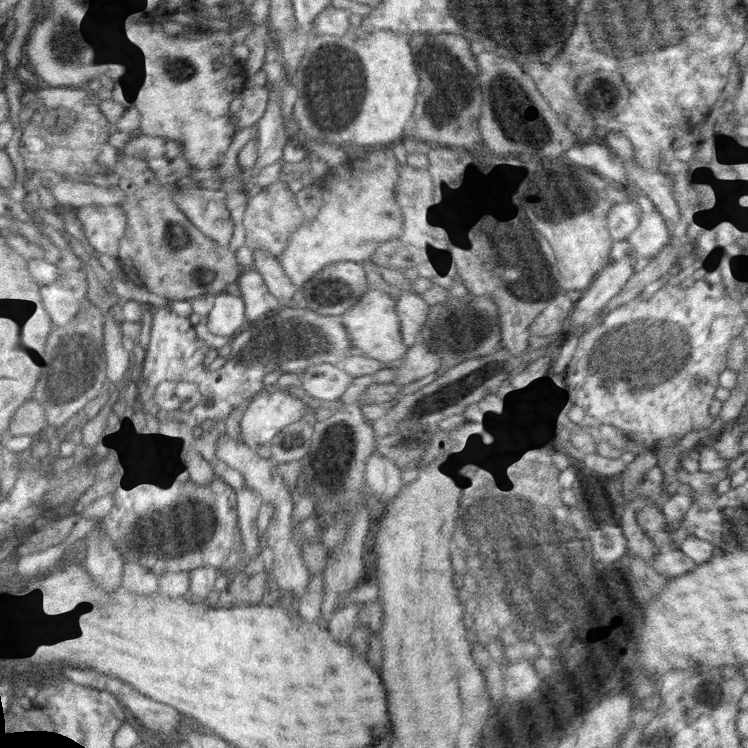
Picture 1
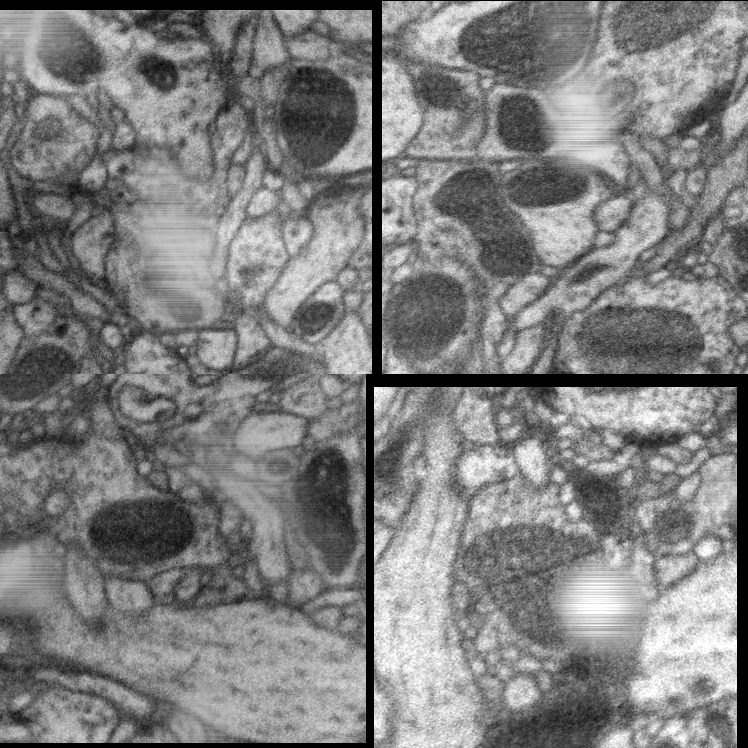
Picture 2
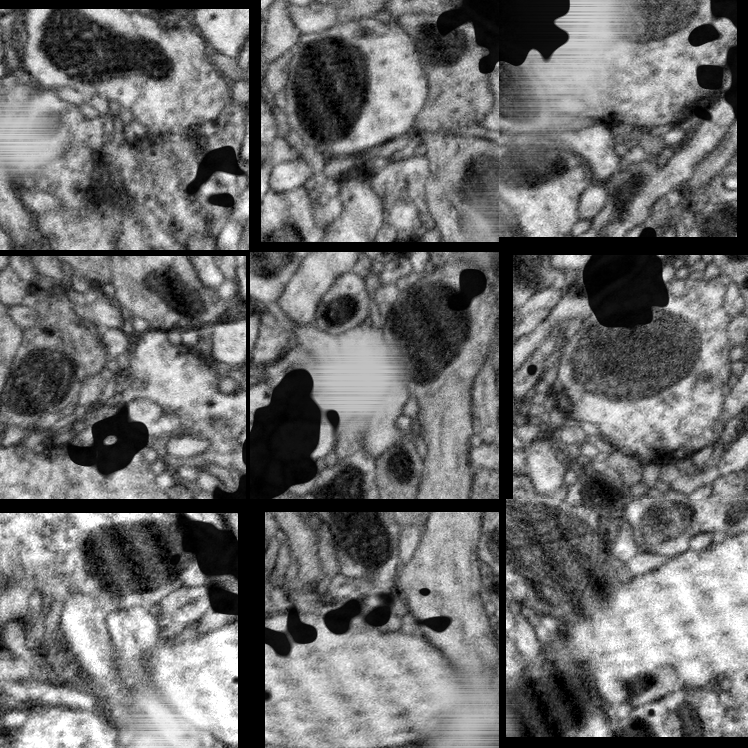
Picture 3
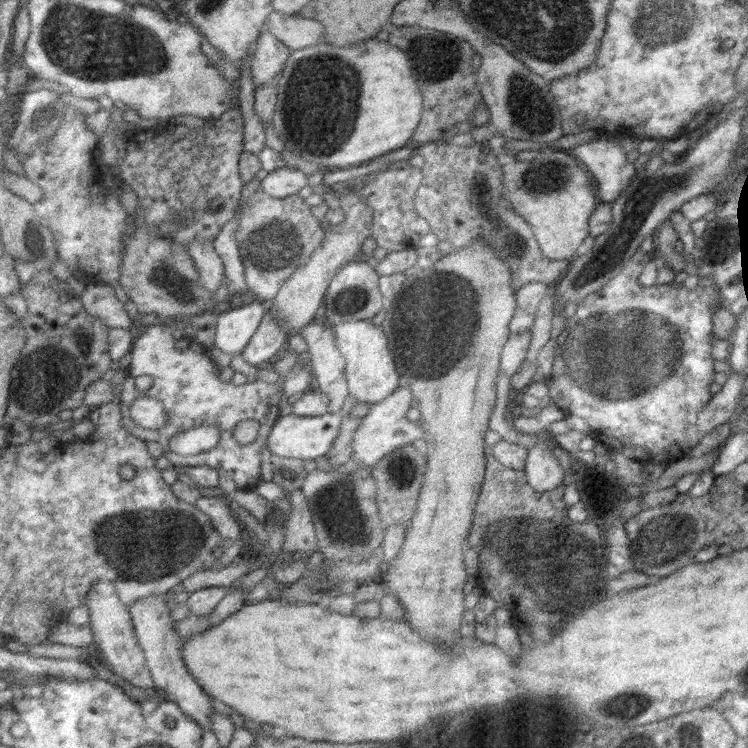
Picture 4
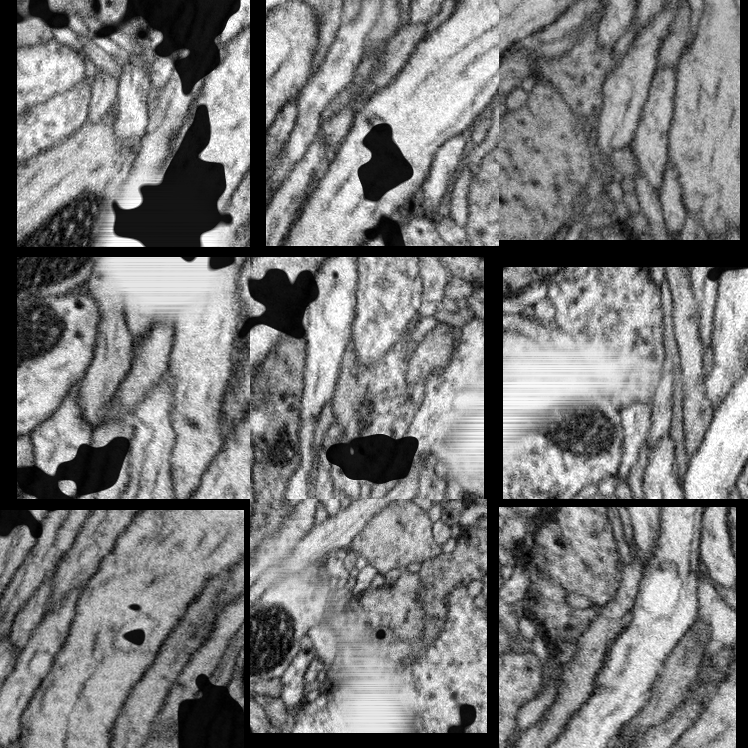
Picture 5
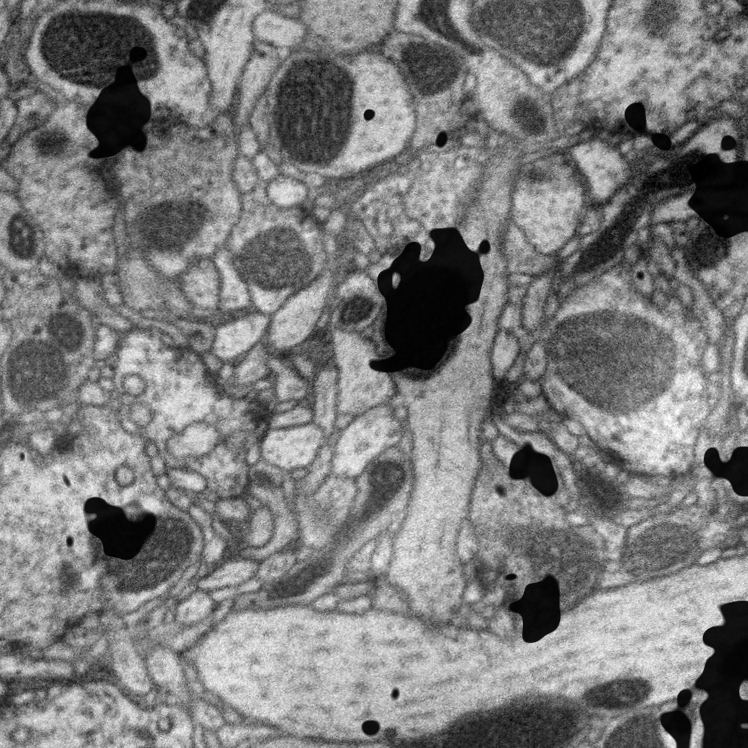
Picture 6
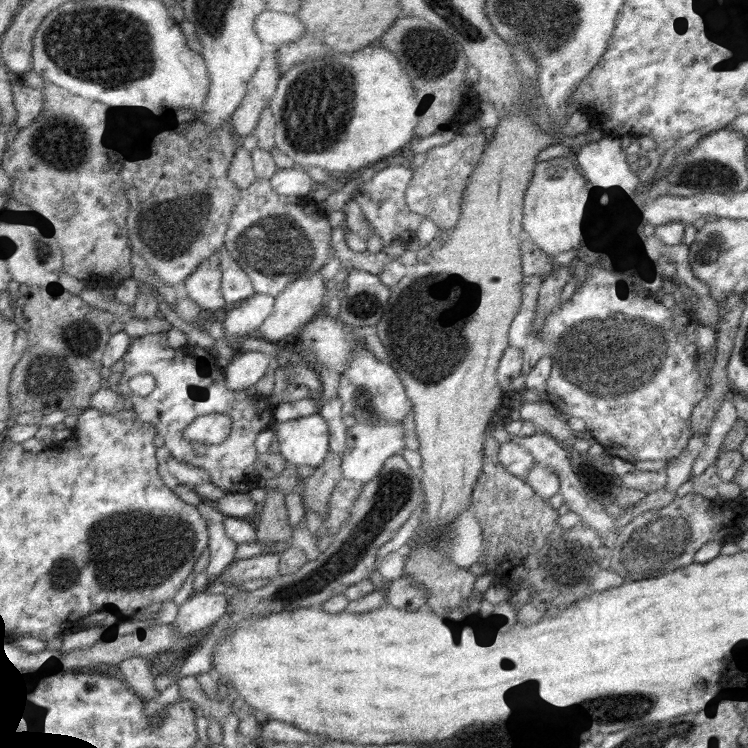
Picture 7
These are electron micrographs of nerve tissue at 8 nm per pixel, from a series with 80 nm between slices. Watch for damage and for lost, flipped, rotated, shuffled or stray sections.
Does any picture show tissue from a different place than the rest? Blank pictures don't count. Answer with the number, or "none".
5

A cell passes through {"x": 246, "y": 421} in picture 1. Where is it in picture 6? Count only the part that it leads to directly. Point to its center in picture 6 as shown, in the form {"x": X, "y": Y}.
{"x": 291, "y": 448}

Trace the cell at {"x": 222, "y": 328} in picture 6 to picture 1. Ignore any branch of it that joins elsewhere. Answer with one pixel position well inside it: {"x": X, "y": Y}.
{"x": 227, "y": 315}

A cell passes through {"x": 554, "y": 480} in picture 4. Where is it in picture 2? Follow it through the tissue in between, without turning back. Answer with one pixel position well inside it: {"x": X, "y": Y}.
{"x": 534, "y": 458}

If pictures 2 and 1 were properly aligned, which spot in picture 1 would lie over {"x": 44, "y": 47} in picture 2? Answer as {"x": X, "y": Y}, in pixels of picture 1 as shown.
{"x": 46, "y": 42}

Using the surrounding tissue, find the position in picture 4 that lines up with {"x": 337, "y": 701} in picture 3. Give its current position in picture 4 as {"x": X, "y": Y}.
{"x": 323, "y": 690}

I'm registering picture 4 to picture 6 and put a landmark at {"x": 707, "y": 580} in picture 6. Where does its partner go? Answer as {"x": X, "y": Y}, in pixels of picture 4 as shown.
{"x": 705, "y": 582}

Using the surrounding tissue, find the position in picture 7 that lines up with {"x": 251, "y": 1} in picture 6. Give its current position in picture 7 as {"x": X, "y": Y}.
{"x": 258, "y": 1}

